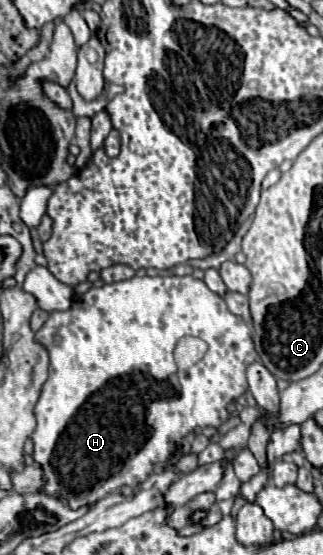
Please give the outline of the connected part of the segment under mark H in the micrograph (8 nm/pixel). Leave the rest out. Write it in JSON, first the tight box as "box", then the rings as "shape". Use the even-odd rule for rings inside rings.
{"box":[31,276,257,510],"shape":[[[133,276],[131,280],[105,284],[101,288],[93,286],[89,292],[79,296],[69,310],[53,312],[49,316],[49,320],[43,324],[43,328],[35,334],[35,340],[39,344],[43,344],[43,348],[47,348],[51,364],[49,364],[49,380],[43,384],[39,402],[35,406],[37,428],[31,434],[31,440],[35,444],[33,460],[43,470],[45,484],[41,486],[41,492],[47,494],[47,496],[55,496],[55,498],[63,500],[63,504],[67,504],[67,508],[75,508],[75,510],[79,510],[81,506],[93,506],[99,500],[103,500],[103,496],[109,496],[111,492],[119,492],[123,486],[135,488],[135,486],[143,484],[143,480],[147,480],[147,476],[153,472],[155,464],[167,462],[171,458],[171,444],[173,444],[173,452],[175,452],[177,446],[181,444],[181,440],[187,434],[191,434],[197,426],[199,428],[203,428],[203,426],[219,428],[229,418],[227,404],[237,400],[237,396],[241,396],[247,390],[245,370],[251,362],[257,360],[255,344],[251,340],[251,326],[245,324],[235,314],[231,314],[225,300],[221,296],[213,294],[205,286],[203,280],[197,280],[193,276],[153,276],[153,278],[151,276]],[[183,336],[195,336],[195,338],[205,340],[209,344],[209,350],[205,352],[205,356],[195,366],[191,366],[187,370],[177,370],[175,360],[173,360],[173,350]]]}

